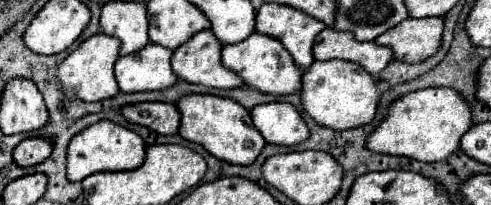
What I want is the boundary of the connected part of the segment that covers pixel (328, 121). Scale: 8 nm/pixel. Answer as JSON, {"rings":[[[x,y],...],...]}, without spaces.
{"rings":[[[322,61],[314,63],[302,77],[302,103],[306,113],[320,125],[330,129],[352,129],[370,125],[376,117],[376,109],[382,93],[378,91],[380,79],[370,75],[360,63],[352,61]]]}

